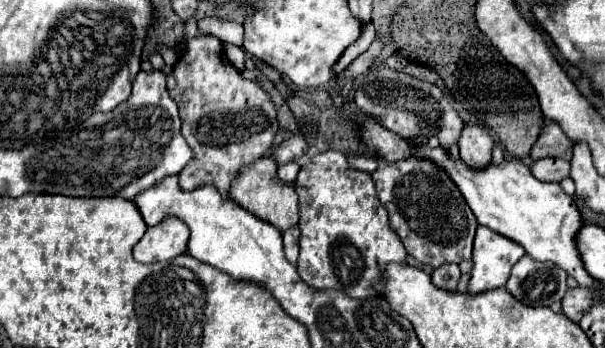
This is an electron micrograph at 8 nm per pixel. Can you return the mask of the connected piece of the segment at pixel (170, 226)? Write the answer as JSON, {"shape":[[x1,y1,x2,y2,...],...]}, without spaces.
{"shape":[[165,217,165,221,149,227,141,241,133,247,133,257,139,263,169,261,185,253,189,227,179,217]]}

